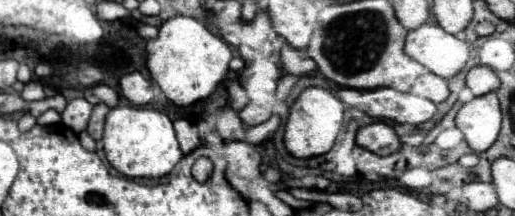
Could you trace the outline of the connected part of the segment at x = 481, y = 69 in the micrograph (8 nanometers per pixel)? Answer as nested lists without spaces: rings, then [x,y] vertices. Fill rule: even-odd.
[[[475,66],[467,72],[467,86],[475,96],[483,96],[489,92],[495,92],[499,88],[499,78],[491,68],[485,66]]]

